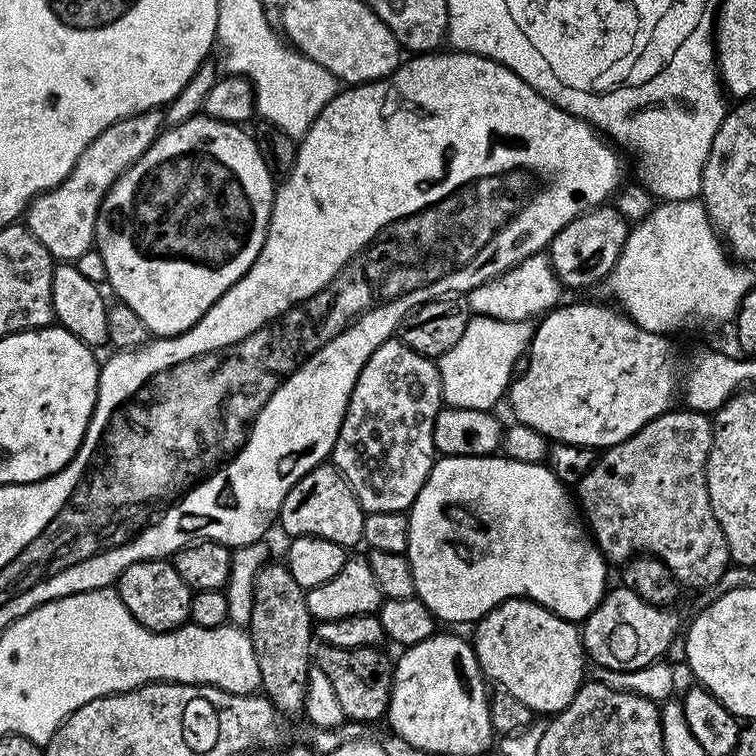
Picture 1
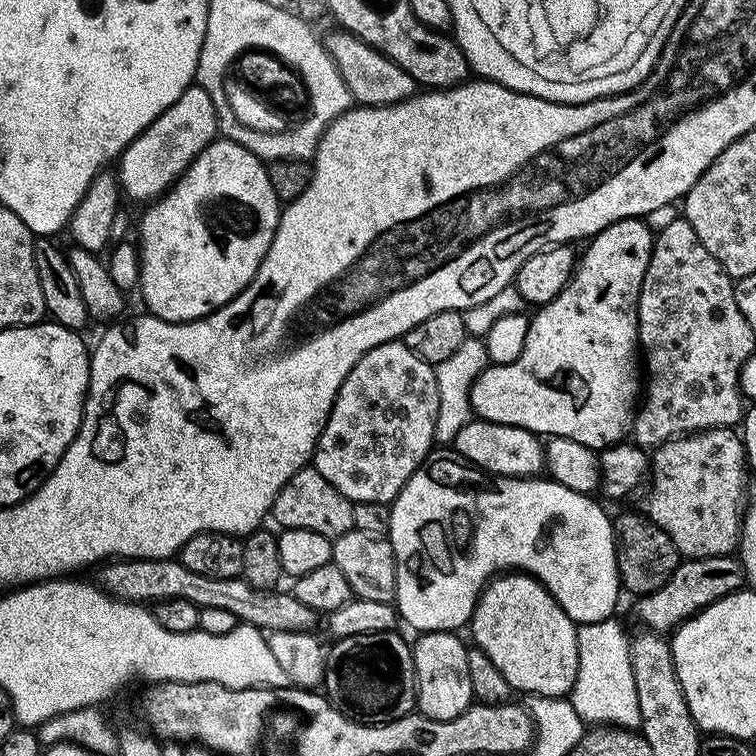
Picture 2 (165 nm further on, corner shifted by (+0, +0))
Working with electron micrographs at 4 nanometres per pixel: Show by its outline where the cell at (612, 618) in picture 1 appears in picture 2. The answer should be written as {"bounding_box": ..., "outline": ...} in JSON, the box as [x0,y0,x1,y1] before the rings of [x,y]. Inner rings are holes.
{"bounding_box":[636,555,745,633],"outline":[[[735,555],[711,556],[710,558],[684,558],[670,574],[670,582],[650,594],[639,597],[636,603],[636,616],[643,627],[650,632],[671,633],[684,621],[697,616],[704,608],[726,598],[732,592],[745,587],[744,568]]]}

